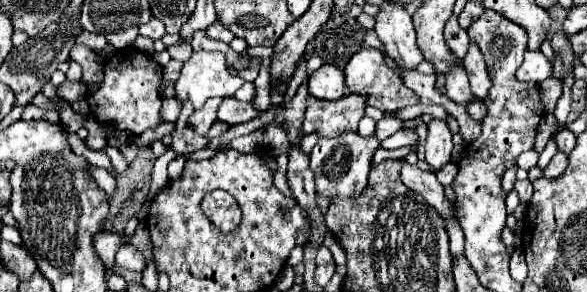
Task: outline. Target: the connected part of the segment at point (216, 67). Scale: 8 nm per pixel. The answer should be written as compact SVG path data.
M198 51L182 67L182 75L176 81L176 99L178 101L190 101L194 105L194 109L198 111L206 103L206 99L210 99L210 97L230 97L242 85L244 85L242 77L228 73L222 53L218 53L218 51L214 51L214 53L212 51Z

